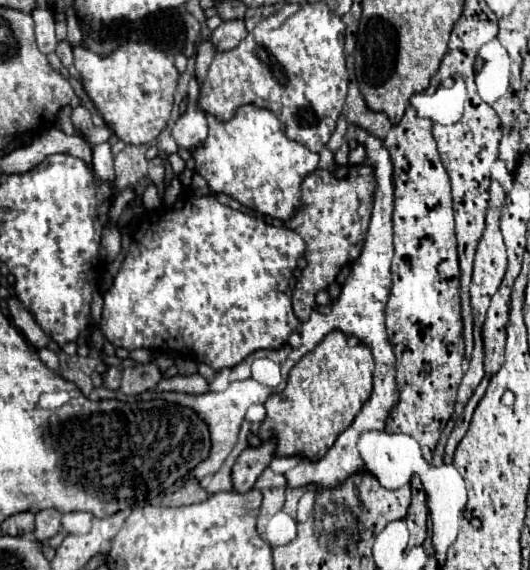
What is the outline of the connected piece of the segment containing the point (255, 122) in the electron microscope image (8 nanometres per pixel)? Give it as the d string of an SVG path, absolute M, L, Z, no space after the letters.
M245 105L237 111L237 115L229 123L219 123L215 117L207 115L209 121L209 137L207 141L191 151L195 159L197 173L209 183L213 193L225 193L245 205L247 209L273 217L273 219L289 219L295 215L295 211L301 207L301 181L313 173L319 165L319 155L309 151L297 141L291 141L283 133L283 123L267 109L259 109L253 105Z

